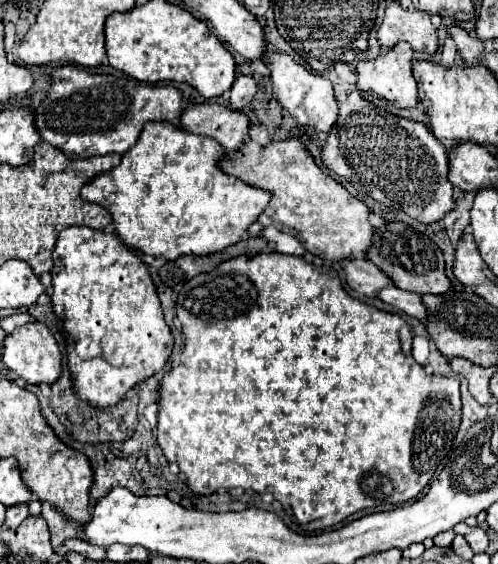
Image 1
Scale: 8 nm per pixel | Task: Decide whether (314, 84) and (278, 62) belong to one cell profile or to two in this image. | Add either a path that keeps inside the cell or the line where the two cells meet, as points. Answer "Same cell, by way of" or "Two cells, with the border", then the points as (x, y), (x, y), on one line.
Same cell, by way of (295, 76)

